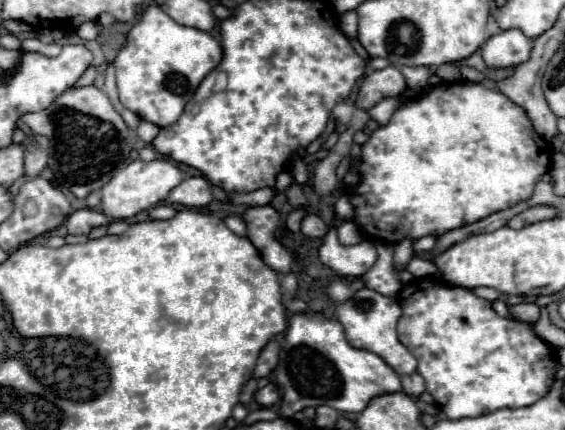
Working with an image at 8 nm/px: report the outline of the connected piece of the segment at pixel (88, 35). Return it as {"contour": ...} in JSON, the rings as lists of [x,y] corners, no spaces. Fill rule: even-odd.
{"contour":[[[85,21],[83,25],[79,25],[77,27],[77,35],[81,37],[81,39],[95,39],[97,37],[97,33],[99,33],[99,23],[97,21]]]}

